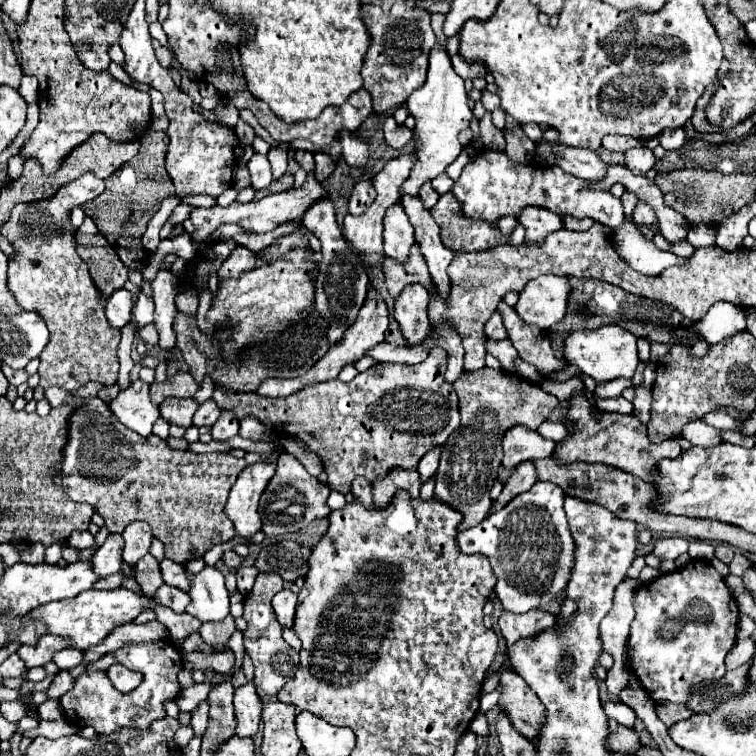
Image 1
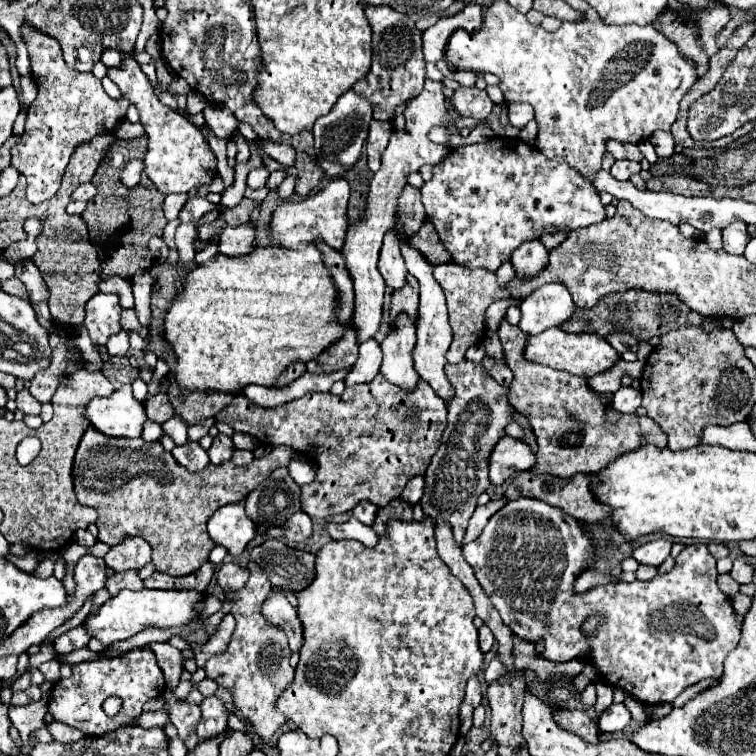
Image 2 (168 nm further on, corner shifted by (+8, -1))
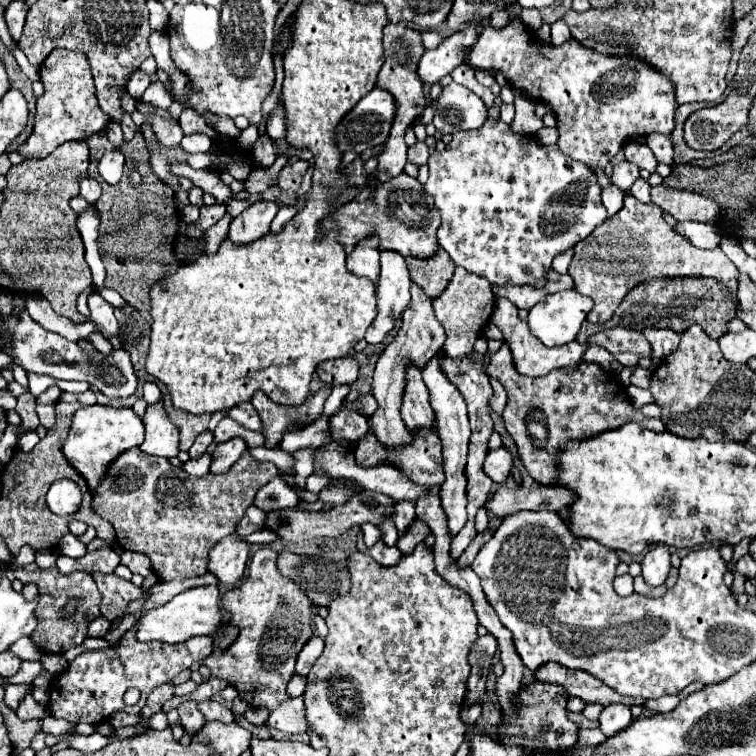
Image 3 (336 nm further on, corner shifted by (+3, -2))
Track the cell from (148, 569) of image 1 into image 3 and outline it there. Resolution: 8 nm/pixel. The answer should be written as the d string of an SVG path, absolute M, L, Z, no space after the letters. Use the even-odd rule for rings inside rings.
M94 573L92 575L100 593L102 593L102 615L110 621L120 617L126 609L126 605L132 599L138 599L142 595L142 589L136 587L132 581L126 581L116 575L104 575L104 573Z

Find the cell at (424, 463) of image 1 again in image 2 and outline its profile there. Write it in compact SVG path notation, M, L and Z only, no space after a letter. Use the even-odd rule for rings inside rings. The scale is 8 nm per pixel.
M415 476L415 478L411 478L411 482L407 482L407 486L405 486L403 494L401 494L401 500L409 502L413 506L413 504L417 504L421 500L421 496L423 496L423 478Z

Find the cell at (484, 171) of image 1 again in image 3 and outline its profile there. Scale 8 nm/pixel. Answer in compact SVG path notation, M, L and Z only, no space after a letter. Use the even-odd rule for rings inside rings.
M488 119L476 131L458 131L446 149L434 151L428 159L430 177L424 191L434 197L442 223L438 243L450 259L466 271L486 277L492 285L534 285L542 287L554 255L572 249L606 221L596 175L564 155L556 145L544 147L534 137L516 135L500 119Z

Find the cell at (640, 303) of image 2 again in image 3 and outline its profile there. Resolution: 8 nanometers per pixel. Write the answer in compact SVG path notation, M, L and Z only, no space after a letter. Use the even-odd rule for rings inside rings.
M692 277L692 279L656 279L656 281L644 281L636 285L618 305L616 313L608 323L592 325L588 321L582 323L582 329L578 331L576 341L588 343L588 339L608 327L624 327L624 329L634 329L642 331L646 327L656 327L656 329L672 329L676 333L682 333L686 327L698 323L710 337L718 339L722 337L728 329L726 323L736 317L736 303L732 303L724 291L720 291L718 283L714 279L704 279L704 277Z

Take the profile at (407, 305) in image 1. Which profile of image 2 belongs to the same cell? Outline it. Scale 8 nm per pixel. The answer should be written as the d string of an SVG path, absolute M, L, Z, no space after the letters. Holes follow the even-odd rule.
M401 314L395 322L395 330L391 330L381 344L383 362L379 374L387 382L407 392L411 392L411 388L415 388L419 382L419 374L415 374L411 358L413 346L415 346L415 324L405 314Z

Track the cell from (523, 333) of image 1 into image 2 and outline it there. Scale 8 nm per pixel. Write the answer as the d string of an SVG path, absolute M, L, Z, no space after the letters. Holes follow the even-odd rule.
M503 320L497 334L503 344L505 364L513 372L507 400L519 414L529 420L531 430L537 438L537 460L531 468L533 474L571 478L579 472L597 472L617 456L635 450L641 444L641 436L645 436L655 446L667 446L663 430L649 416L623 414L609 404L603 406L597 392L589 388L585 378L525 360L523 348L527 334L523 334L517 326L511 326L507 320Z

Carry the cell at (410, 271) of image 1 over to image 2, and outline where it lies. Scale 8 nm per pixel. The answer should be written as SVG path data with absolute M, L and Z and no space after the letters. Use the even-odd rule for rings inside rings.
M411 274L407 275L406 281L408 284L405 284L401 290L393 292L393 300L391 300L391 326L395 324L399 314L407 314L413 322L419 316L419 292L417 292L419 284Z

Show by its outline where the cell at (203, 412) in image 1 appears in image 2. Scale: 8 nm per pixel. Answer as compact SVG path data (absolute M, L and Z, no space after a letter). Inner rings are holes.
M205 418L203 422L197 422L195 426L189 426L189 442L199 442L207 432L209 428L215 424L215 420L211 418Z

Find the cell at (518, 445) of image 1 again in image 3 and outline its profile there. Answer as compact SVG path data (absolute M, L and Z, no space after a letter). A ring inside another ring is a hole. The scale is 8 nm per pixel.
M500 447L500 449L494 449L488 453L488 457L484 461L484 471L492 481L504 483L512 471L512 465L514 465L514 459L512 459L510 451L506 447Z

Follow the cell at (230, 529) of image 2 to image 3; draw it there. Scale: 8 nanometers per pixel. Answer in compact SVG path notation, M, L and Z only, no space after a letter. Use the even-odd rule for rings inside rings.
M236 533L228 535L210 549L208 571L214 573L220 581L234 585L244 575L248 551L250 551L250 543L246 543L240 535Z

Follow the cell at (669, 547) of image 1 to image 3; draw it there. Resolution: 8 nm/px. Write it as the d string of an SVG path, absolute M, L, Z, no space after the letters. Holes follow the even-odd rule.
M654 545L642 559L642 577L648 585L662 585L670 571L670 551L666 545Z

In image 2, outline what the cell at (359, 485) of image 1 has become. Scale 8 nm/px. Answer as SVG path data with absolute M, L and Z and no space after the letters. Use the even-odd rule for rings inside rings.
M367 500L359 502L359 504L353 508L353 516L355 516L359 522L367 524L367 526L373 526L373 524L375 524L375 514L377 514L377 506L371 504L371 502L367 502Z

